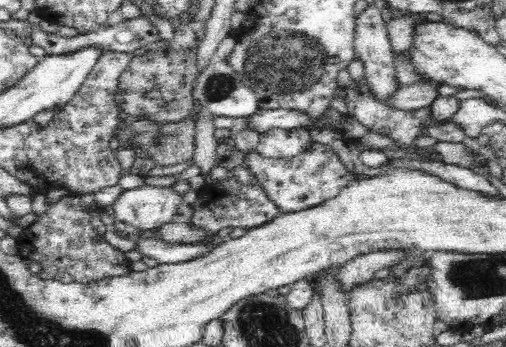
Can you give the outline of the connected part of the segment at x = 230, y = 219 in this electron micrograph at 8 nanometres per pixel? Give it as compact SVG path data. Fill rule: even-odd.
M244 163L228 172L224 181L214 185L207 184L198 192L198 199L192 203L191 208L194 210L191 225L208 232L208 235L217 235L224 227L250 230L273 221L280 214L276 205L264 195L258 182L250 176Z

